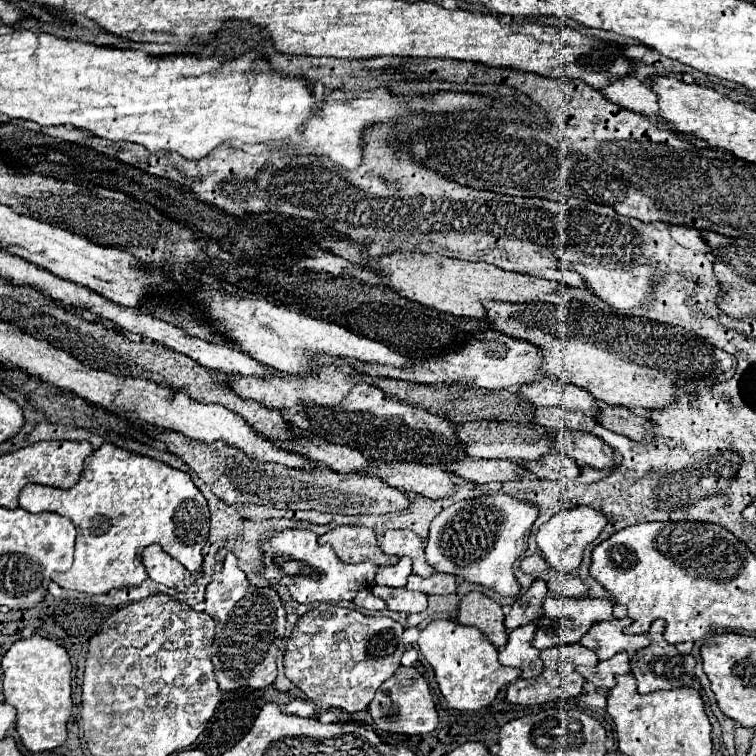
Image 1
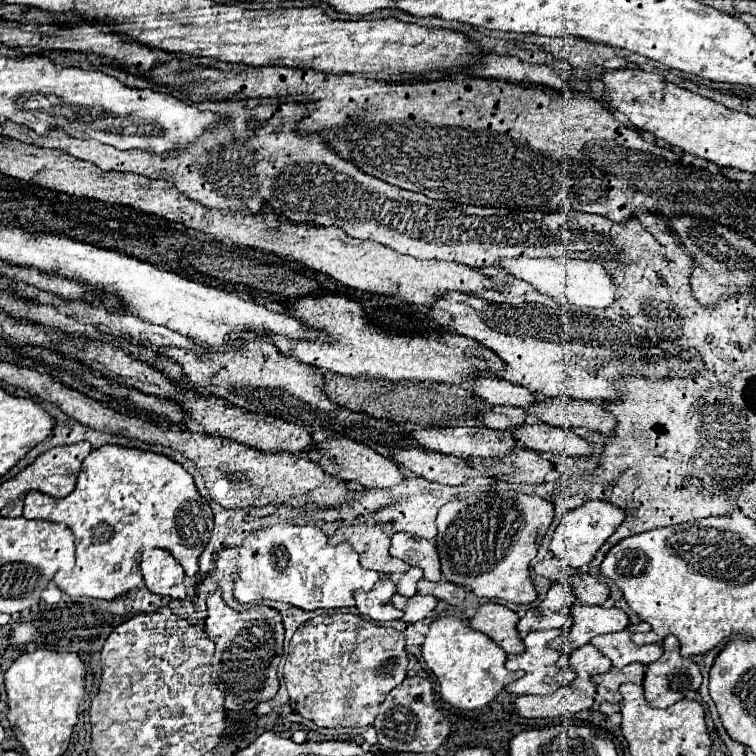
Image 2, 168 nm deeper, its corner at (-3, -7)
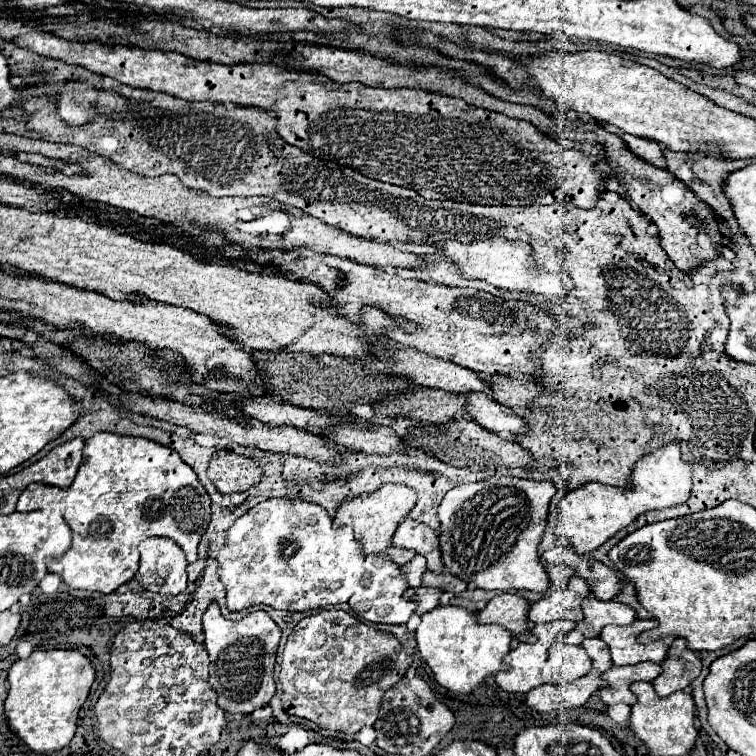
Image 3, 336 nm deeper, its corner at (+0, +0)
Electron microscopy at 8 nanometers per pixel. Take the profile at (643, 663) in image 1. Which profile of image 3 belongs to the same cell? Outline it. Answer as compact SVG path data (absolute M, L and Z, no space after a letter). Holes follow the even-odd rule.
M681 637L673 639L669 653L667 653L667 659L663 659L663 663L661 663L661 675L651 681L655 691L661 697L667 697L667 695L691 685L693 677L685 671L687 661L697 663L697 655L687 649L685 639L681 639Z

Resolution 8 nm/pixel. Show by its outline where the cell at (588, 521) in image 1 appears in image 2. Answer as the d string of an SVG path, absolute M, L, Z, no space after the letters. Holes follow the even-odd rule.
M604 500L584 502L582 506L576 506L564 514L562 522L552 534L550 552L572 568L586 568L594 558L594 554L598 552L598 548L616 532L616 528L624 522L624 518L626 518L626 510L622 510L616 504Z

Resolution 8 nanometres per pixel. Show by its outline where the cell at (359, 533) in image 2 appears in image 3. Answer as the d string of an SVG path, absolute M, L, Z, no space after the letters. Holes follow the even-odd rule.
M389 483L389 485L383 485L381 489L377 489L371 495L357 497L357 499L347 499L345 503L341 503L333 523L335 525L351 525L353 531L355 531L355 539L363 547L365 555L387 555L397 565L405 565L415 557L415 551L395 549L391 545L391 537L393 537L397 525L403 521L403 517L413 509L415 499L417 499L417 495L415 495L415 491L411 487L407 487L407 485L391 485Z

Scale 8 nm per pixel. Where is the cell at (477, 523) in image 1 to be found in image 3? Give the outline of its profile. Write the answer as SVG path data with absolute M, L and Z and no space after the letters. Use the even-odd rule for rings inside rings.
M491 477L479 483L459 485L443 497L437 517L441 521L439 545L443 555L445 569L467 581L475 583L479 589L497 589L497 591L537 591L543 593L549 589L549 577L539 561L537 545L545 531L547 523L547 505L557 493L551 481L523 481L517 477Z

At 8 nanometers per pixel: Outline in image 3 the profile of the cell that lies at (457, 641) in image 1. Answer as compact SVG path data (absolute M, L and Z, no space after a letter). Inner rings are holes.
M435 607L433 611L421 615L421 625L415 631L417 651L431 667L435 681L455 693L471 693L487 677L497 675L507 669L503 661L509 653L511 633L499 625L479 625L475 615L463 607Z

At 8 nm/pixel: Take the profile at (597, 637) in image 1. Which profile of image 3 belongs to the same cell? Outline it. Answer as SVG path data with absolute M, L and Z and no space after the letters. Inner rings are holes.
M637 619L635 623L629 623L623 627L607 625L607 627L603 627L599 637L609 645L611 659L615 665L635 665L641 661L661 663L669 649L663 641L653 641L649 645L637 643L637 635L655 625L657 625L655 619L645 619L645 621Z

